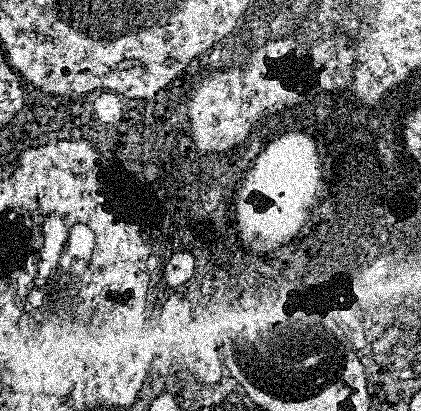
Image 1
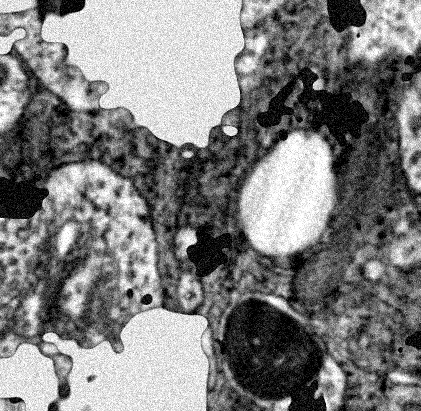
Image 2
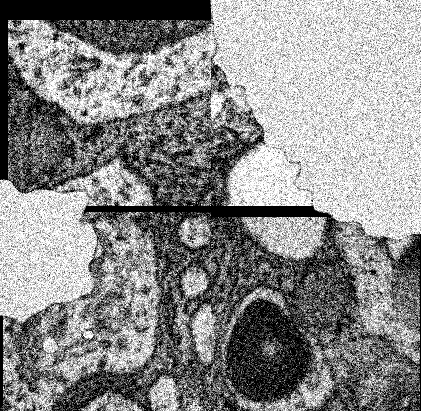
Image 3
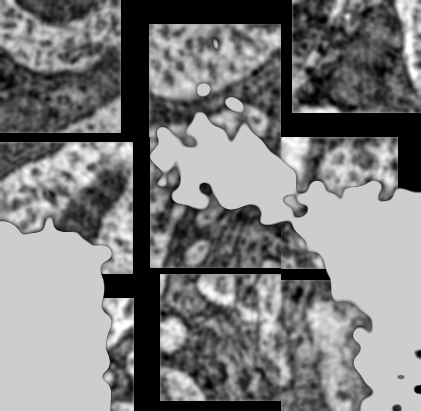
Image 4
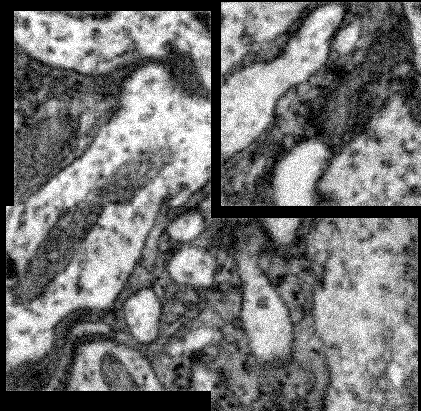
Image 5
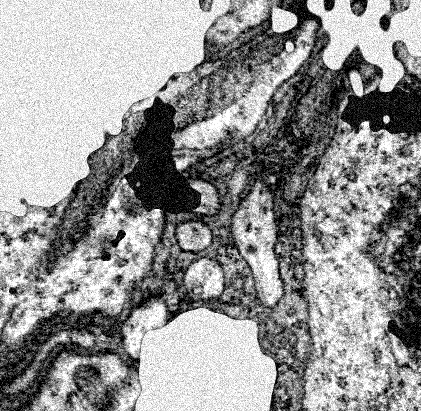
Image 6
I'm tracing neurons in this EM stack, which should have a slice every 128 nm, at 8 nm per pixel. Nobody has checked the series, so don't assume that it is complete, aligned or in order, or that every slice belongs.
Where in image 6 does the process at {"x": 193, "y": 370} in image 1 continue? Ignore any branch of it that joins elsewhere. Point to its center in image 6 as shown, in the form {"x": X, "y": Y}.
{"x": 205, "y": 279}

